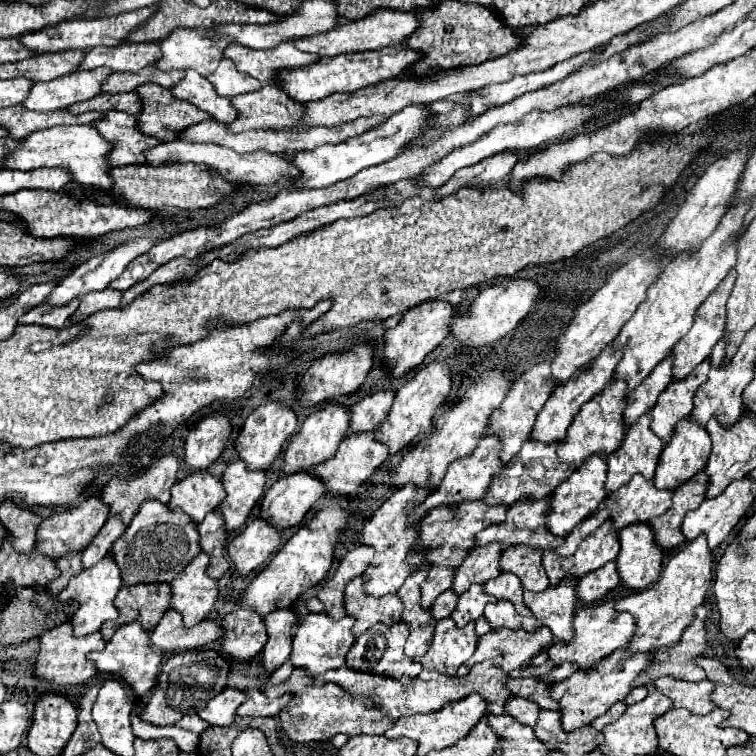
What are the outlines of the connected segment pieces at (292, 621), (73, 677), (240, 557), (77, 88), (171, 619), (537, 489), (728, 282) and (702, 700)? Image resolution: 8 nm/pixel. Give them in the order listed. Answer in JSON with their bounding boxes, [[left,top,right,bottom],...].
[[260,607,298,673],[36,623,106,683],[228,517,282,575],[22,67,110,111],[150,609,226,653],[484,439,574,505],[672,267,736,379],[654,677,716,715]]

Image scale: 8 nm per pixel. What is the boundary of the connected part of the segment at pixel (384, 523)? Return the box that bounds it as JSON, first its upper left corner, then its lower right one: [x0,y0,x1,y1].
[362,483,432,597]

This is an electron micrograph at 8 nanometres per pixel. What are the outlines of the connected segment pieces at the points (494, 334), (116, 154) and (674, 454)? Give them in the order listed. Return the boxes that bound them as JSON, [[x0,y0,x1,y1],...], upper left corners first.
[[452,279,540,347],[94,111,158,167],[654,415,712,489]]

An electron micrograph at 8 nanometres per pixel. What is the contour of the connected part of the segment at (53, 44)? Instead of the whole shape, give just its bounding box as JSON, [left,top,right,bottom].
[18,5,154,53]

